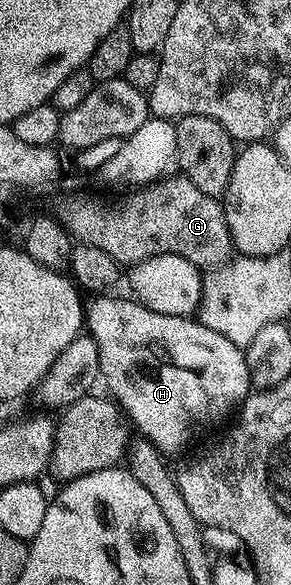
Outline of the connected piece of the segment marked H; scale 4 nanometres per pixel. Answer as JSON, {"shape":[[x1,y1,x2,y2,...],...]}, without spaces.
{"shape":[[94,295,85,306,85,330,97,346,102,385,111,389,110,397,129,422,131,417,142,437,148,438,164,456,179,454,194,440,195,434,221,421,252,393,244,347,233,344,221,332,207,328,194,317,161,316,161,312,153,312,133,298,115,296]]}

